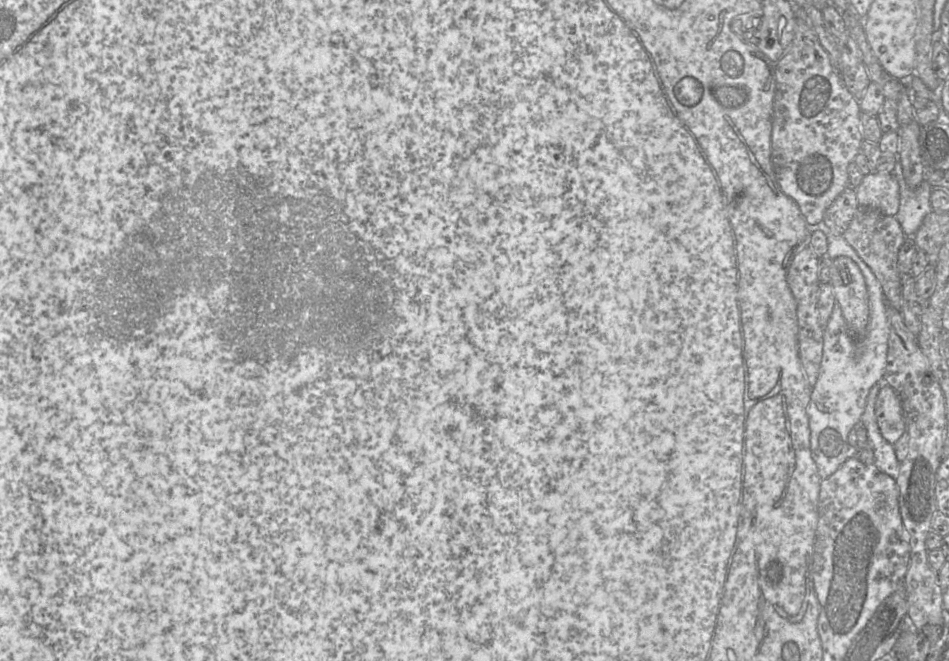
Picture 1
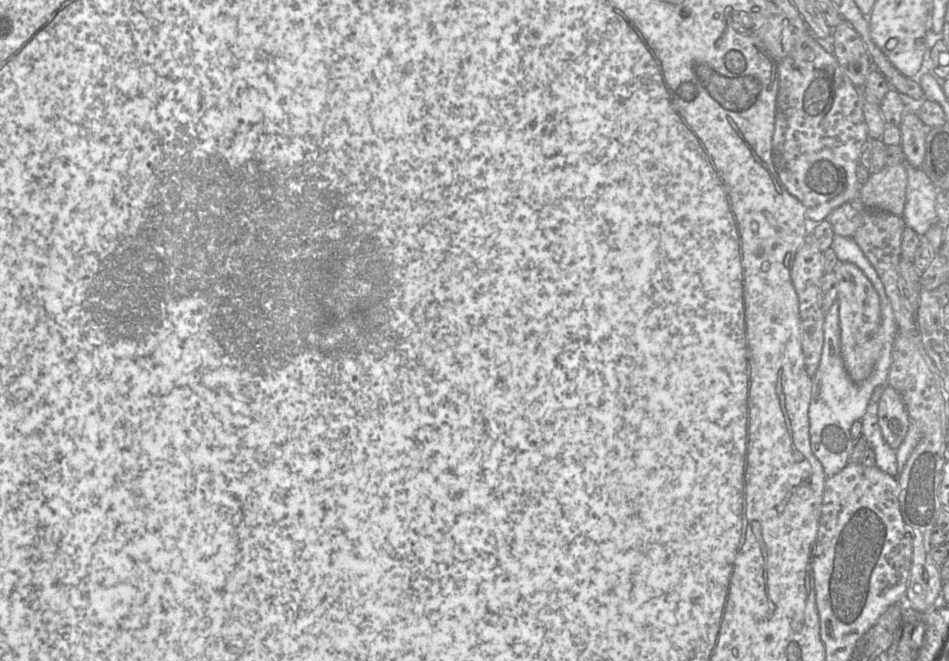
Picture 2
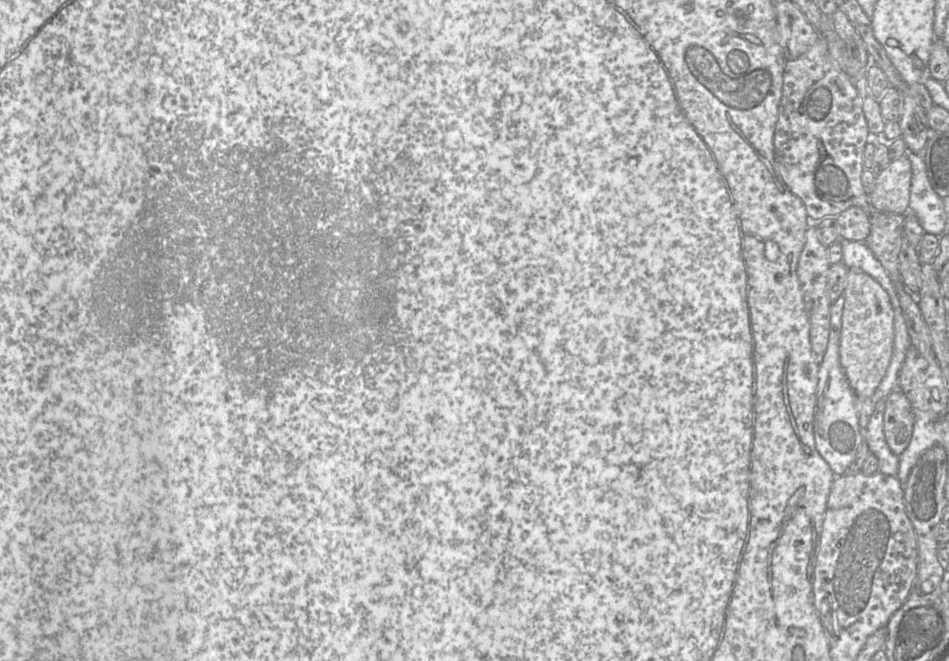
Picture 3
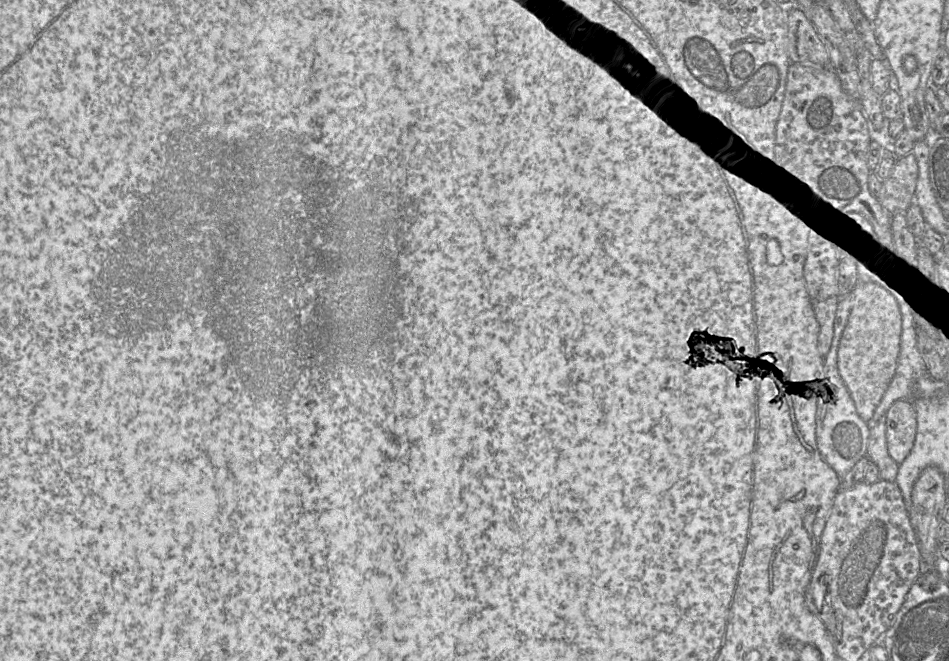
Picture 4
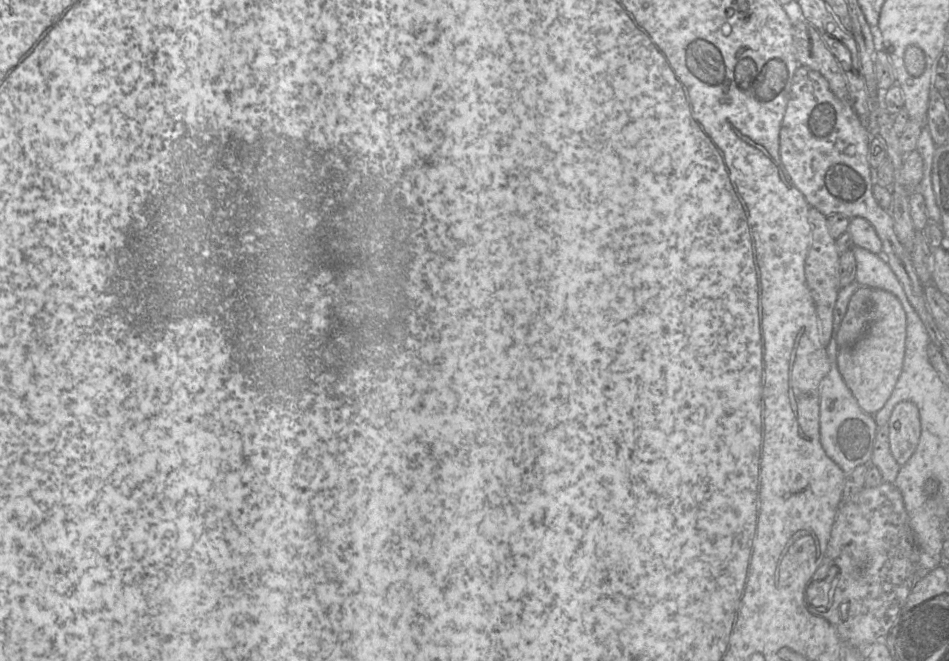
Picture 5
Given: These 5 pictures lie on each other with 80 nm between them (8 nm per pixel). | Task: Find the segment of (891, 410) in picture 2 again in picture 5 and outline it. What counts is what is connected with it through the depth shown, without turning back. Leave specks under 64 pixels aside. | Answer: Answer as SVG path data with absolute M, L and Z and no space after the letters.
M901 401L893 409L888 421L889 443L896 462L902 466L915 452L920 435L920 414L911 401Z

